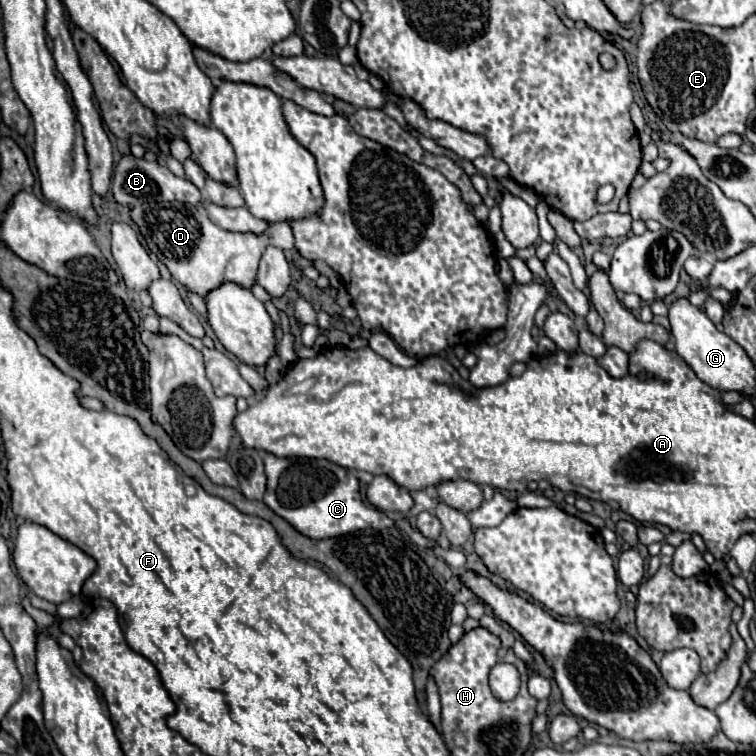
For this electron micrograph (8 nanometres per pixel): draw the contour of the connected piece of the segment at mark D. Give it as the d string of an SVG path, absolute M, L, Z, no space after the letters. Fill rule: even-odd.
M142 203L136 205L130 215L138 223L148 249L168 267L174 281L200 297L206 297L222 283L236 283L252 289L256 285L258 261L268 245L294 251L294 233L288 223L272 223L268 231L270 237L266 237L222 231L202 209L180 203Z

